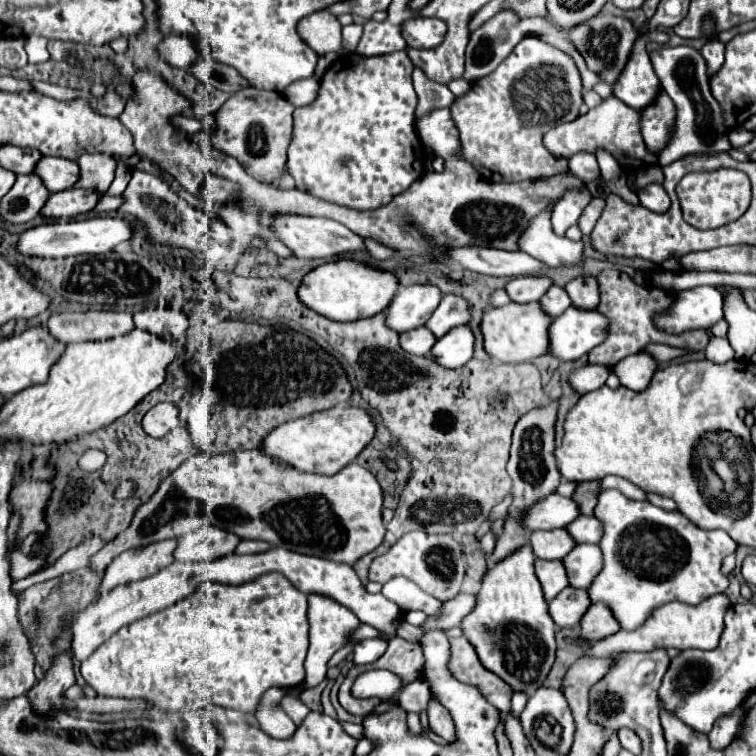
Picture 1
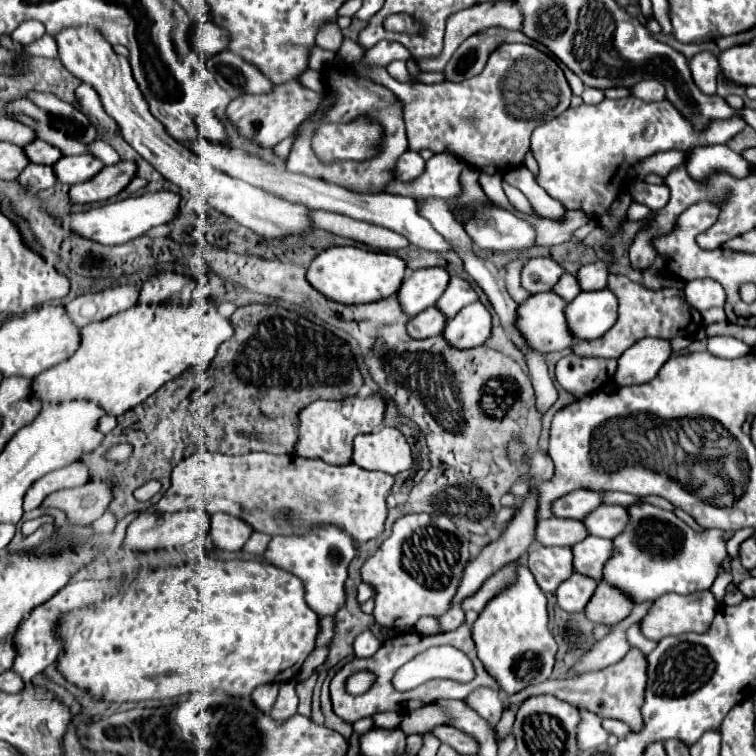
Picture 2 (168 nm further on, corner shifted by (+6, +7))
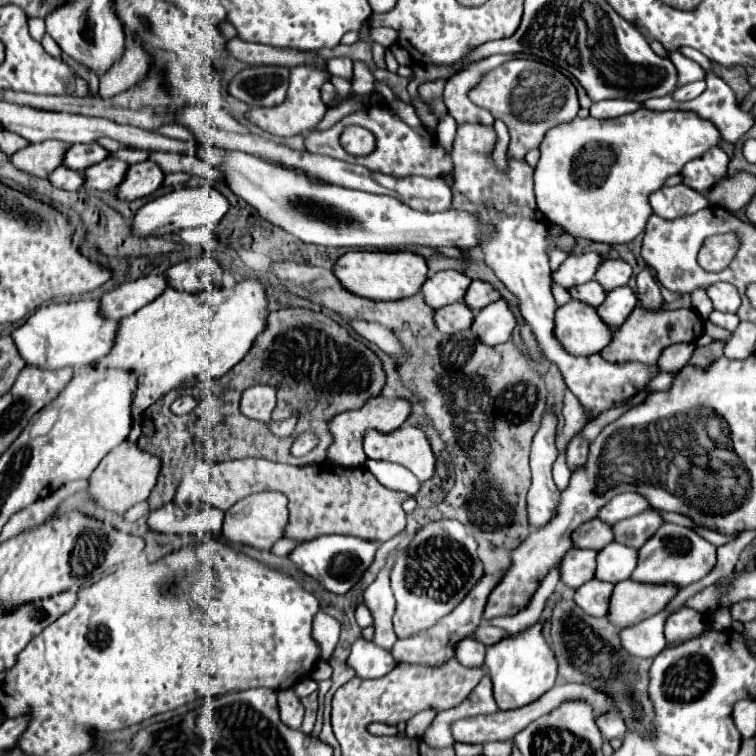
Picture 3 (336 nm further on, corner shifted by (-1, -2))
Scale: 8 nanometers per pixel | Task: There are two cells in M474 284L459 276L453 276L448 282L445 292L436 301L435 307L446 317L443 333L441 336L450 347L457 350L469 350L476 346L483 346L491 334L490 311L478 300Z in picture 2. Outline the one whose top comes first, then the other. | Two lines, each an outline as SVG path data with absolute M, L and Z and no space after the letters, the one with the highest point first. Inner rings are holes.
M459 276L450 278L445 292L442 293L435 305L437 310L446 317L446 321L456 316L464 306L479 301L473 285L472 282L459 278Z
M480 302L464 306L456 316L447 320L441 336L450 347L469 350L483 346L491 334L490 311Z

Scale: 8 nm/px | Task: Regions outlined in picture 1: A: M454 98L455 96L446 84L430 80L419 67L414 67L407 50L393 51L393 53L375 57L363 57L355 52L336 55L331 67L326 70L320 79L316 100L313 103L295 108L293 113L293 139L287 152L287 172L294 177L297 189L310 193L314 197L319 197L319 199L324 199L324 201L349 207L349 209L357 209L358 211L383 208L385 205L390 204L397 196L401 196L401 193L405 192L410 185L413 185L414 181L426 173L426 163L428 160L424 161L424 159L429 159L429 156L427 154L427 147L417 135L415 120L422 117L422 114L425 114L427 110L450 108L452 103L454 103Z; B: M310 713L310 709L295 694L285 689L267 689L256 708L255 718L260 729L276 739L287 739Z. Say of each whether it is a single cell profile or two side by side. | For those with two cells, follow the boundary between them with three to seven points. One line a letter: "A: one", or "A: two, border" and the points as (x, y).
A: two, border (415, 68), (411, 73), (411, 81), (417, 98), (414, 112), (416, 118)
B: two, border (285, 692), (280, 701), (281, 709), (297, 725)

